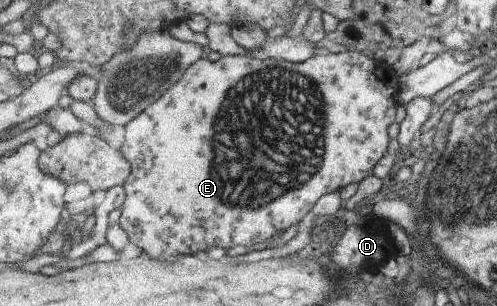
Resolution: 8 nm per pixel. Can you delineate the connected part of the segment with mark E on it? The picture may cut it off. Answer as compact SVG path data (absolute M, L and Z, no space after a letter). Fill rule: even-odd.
M350 51L345 53L315 54L301 63L293 63L282 59L260 59L252 55L221 57L212 62L207 58L197 60L185 77L162 98L159 98L150 110L134 117L124 128L126 129L125 145L122 154L130 158L132 176L126 181L126 197L122 215L118 224L126 232L129 240L139 247L143 254L148 254L157 261L173 262L177 256L198 255L198 252L222 246L256 246L260 242L271 241L286 228L300 223L312 212L315 204L325 194L346 188L350 182L362 182L374 174L378 162L386 156L390 144L390 124L396 122L398 114L399 77L392 67L384 65L366 54Z

